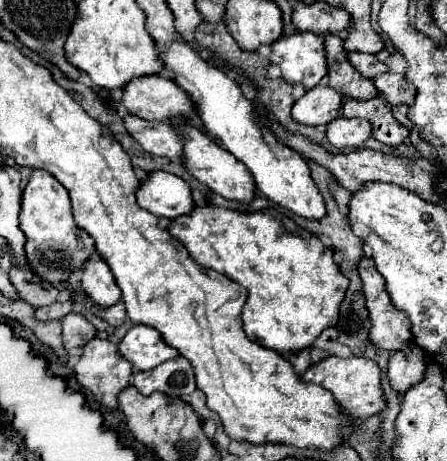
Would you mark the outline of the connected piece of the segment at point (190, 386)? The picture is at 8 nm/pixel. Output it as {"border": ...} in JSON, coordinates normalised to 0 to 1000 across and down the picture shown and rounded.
{"border":[[[409,770],[383,783],[369,783],[338,805],[306,809],[298,822],[298,835],[320,857],[360,848],[360,852],[374,852],[378,861],[409,861],[441,844],[432,792]]]}

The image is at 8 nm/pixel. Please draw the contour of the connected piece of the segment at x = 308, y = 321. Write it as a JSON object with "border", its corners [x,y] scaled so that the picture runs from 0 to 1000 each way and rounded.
{"border":[[[369,371],[329,375],[302,423],[320,453],[383,475],[378,505],[418,536],[450,579],[481,584],[553,627],[544,718],[557,735],[611,761],[660,766],[700,748],[723,714],[754,701],[776,605],[758,592],[745,544],[642,466],[620,453],[566,462],[477,445],[432,453],[423,401]]]}

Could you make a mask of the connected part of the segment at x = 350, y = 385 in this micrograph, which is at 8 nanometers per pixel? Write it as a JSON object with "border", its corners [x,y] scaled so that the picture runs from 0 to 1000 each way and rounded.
{"border":[[[740,770],[705,792],[696,792],[673,822],[682,831],[705,831],[727,839],[732,848],[745,852],[758,887],[767,892],[767,900],[776,900],[781,909],[799,913],[799,909],[821,909],[830,900],[843,900],[848,892],[861,887],[861,870],[857,870],[857,848],[852,848],[852,809],[839,783],[821,779],[821,774],[754,774]]]}

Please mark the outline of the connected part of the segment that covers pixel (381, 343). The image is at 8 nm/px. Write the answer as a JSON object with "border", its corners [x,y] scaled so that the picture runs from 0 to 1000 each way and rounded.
{"border":[[[812,557],[808,570],[803,570],[803,597],[808,597],[808,610],[812,610],[812,640],[817,640],[817,662],[821,662],[821,675],[826,675],[826,696],[830,696],[830,744],[848,757],[861,757],[861,761],[875,761],[875,766],[888,766],[888,761],[902,761],[902,757],[915,757],[924,748],[924,722],[919,722],[919,701],[911,692],[906,679],[893,679],[875,653],[870,653],[870,640],[861,631],[861,610],[852,601],[852,592],[839,584],[834,575],[834,562],[826,557]]]}

